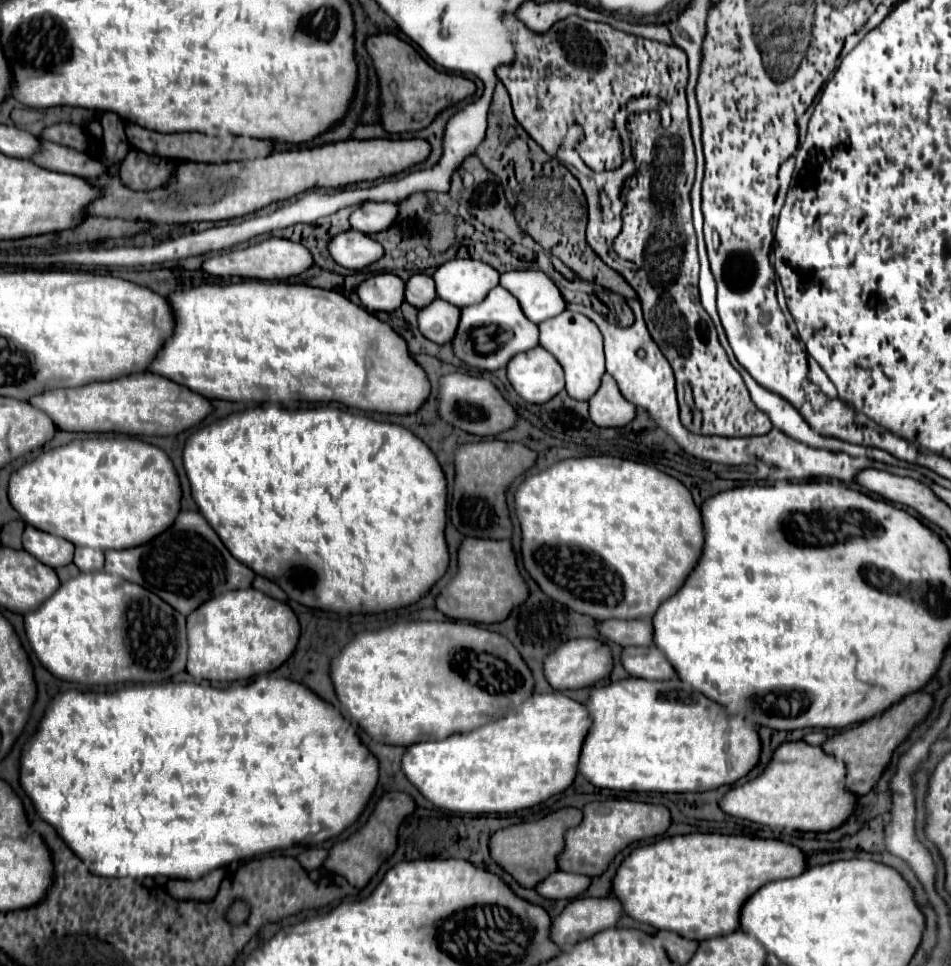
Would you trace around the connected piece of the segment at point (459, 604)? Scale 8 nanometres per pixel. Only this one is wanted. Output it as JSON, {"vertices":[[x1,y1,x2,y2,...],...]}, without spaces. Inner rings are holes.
{"vertices":[[465,538,459,550,459,574,437,598,437,608,455,620,475,624,503,622,511,610,529,598,529,586,519,574,511,540],[503,556,503,560,501,560]]}

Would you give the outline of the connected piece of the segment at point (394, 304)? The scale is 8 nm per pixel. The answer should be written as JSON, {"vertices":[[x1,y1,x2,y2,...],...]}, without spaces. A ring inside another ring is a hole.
{"vertices":[[377,274,365,280,357,294,361,304,369,312,393,312,403,304,405,282,395,274]]}

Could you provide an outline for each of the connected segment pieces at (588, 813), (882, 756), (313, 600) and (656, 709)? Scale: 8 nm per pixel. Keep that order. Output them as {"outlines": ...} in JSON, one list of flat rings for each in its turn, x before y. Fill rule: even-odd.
{"outlines":[[[607,800,595,802,585,808,583,822,565,834,565,850,559,858,559,870,585,876,601,876,619,850,633,842,661,836,671,826,671,814,665,806,631,802,631,800]],[[915,692,911,696,907,696,903,702,895,704,891,710,887,710,881,716,875,716,855,728,843,730,841,734,833,736,827,744,823,744,823,748,841,758,847,764,847,790,865,796,881,778,881,774,885,772,885,768,891,762,891,754,895,752,895,748,907,740,907,736,911,734,911,730,923,722,929,714,929,710,933,708,933,696,927,692]],[[319,406,307,410,281,410,281,408,253,408,237,412,227,420,221,420,209,428,195,432,183,450,183,464,191,482,191,494,199,504,201,514,219,534,227,550,249,566,255,574,279,584,287,596,303,606,319,608,335,614,379,614,387,610,405,608,419,602,433,584,443,578,449,566,449,548,445,540,447,522,447,478,431,452,431,448,413,436,409,430,389,424,375,422,361,414,351,414,341,408]],[[627,678,611,684,597,684,591,690,587,708,593,718,593,726,581,750,579,772,599,788,677,794,707,792,745,778,761,758,761,740,753,726,739,716,731,716,723,706,719,706,717,714,715,702,679,678,665,682]]]}

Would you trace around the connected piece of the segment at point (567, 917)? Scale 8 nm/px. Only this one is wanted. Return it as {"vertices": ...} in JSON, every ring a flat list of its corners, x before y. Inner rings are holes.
{"vertices":[[577,898,553,920,553,942,569,950,577,942,611,928,623,916,617,898]]}

